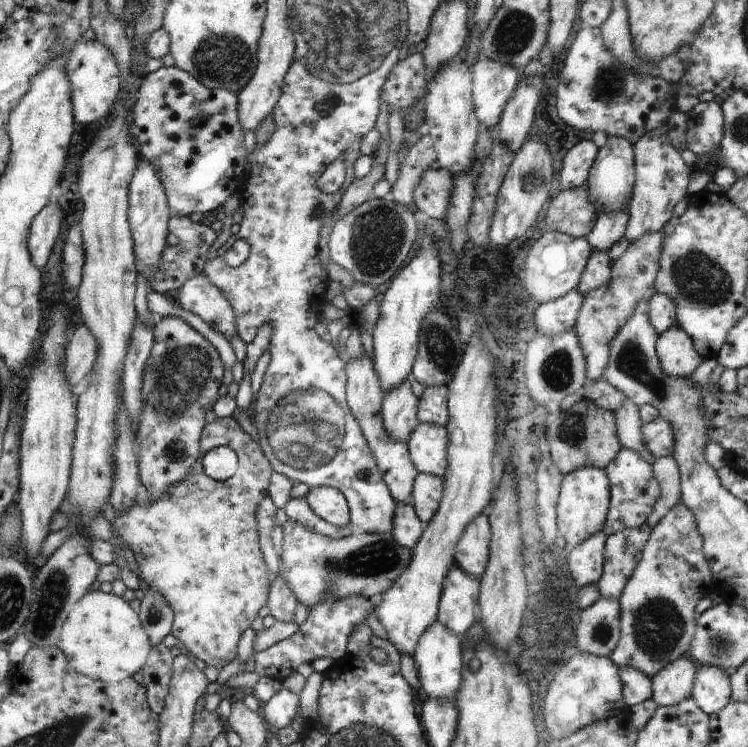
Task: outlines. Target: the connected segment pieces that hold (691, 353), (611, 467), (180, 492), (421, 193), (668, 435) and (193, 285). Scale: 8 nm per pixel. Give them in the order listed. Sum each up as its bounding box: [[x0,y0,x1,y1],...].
[[655,324,704,377],[603,447,660,535],[113,417,273,670],[413,167,453,220],[641,416,674,457],[174,274,237,338]]

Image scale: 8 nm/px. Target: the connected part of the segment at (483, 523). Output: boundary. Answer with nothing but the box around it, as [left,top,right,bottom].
[454,513,491,579]

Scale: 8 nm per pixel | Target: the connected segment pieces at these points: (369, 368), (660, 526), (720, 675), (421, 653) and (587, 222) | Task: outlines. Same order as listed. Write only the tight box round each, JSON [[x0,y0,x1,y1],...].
[[345,353,419,506],[608,502,713,680],[692,666,731,716],[413,619,462,702],[546,184,597,238]]

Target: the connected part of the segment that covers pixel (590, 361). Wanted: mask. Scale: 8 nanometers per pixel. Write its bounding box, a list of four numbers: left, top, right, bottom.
[574,230,663,381]

